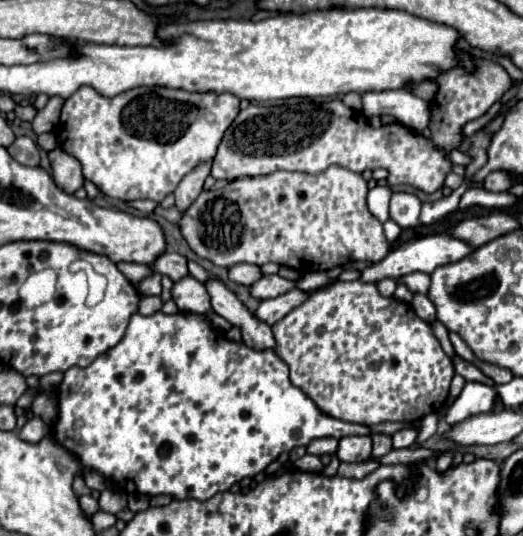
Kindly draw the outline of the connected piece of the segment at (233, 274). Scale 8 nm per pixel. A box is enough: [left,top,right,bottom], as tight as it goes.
[228,264,260,286]

